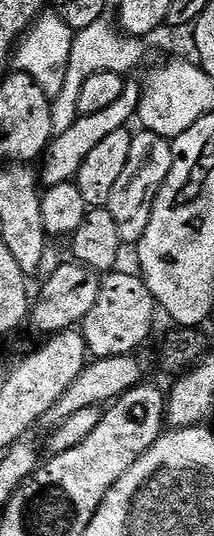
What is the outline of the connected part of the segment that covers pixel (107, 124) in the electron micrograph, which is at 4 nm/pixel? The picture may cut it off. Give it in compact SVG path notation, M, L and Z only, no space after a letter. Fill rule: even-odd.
M128 80L124 84L121 95L111 106L105 107L102 111L96 111L94 115L78 116L71 122L69 131L56 133L51 138L41 158L41 166L43 165L43 173L41 169L42 184L47 189L52 189L66 181L74 182L75 176L81 171L81 163L85 163L89 151L93 151L93 147L97 147L97 143L101 143L101 139L113 135L113 131L128 128L132 124L130 121L136 120L139 112L140 92L140 82Z

